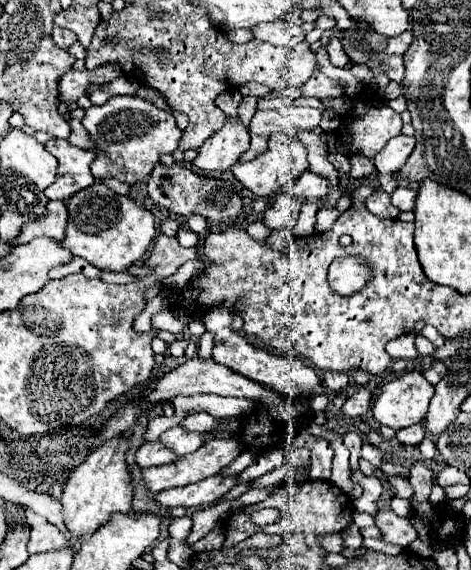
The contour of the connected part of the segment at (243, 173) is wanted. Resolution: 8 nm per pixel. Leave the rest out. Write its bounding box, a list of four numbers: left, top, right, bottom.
[233,133,309,195]

